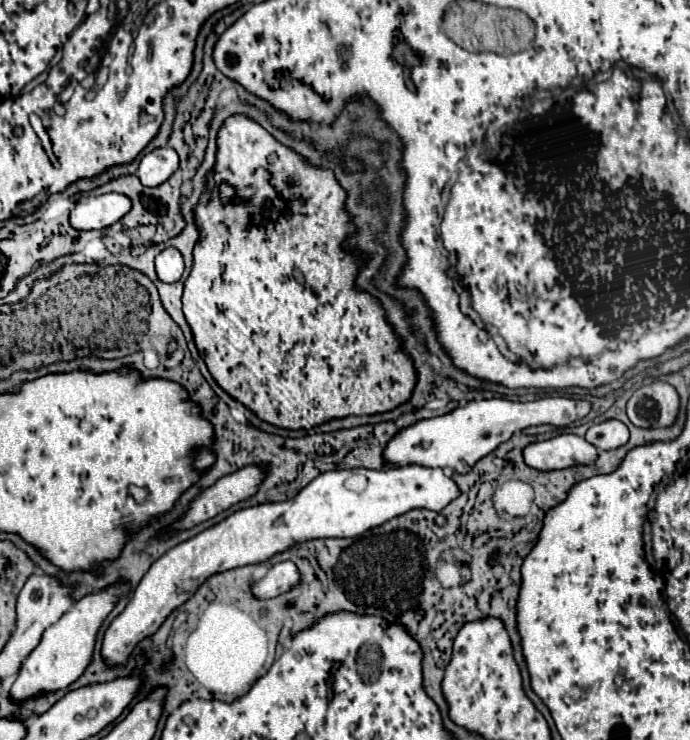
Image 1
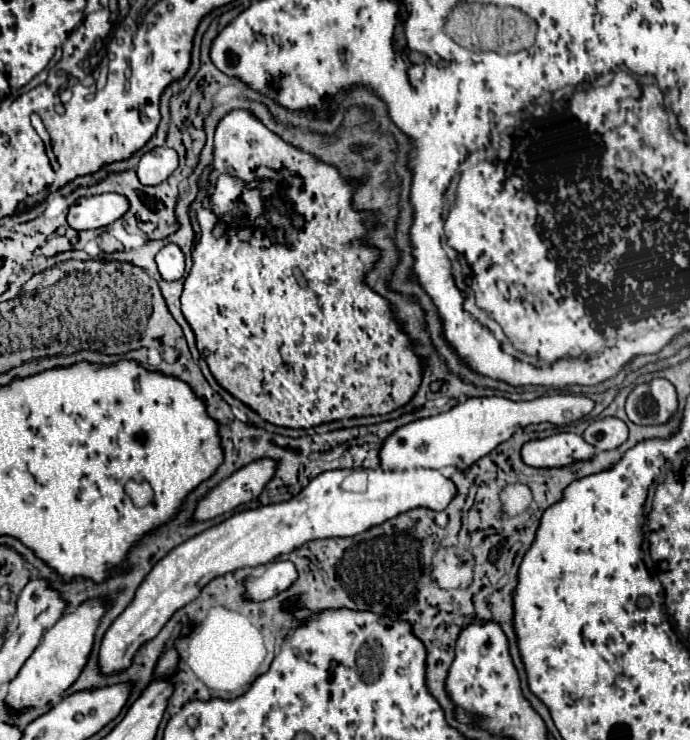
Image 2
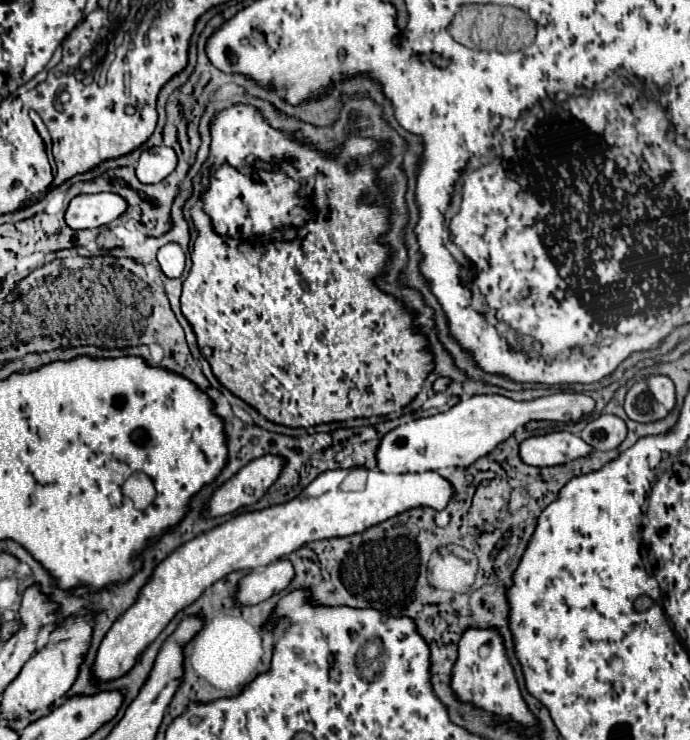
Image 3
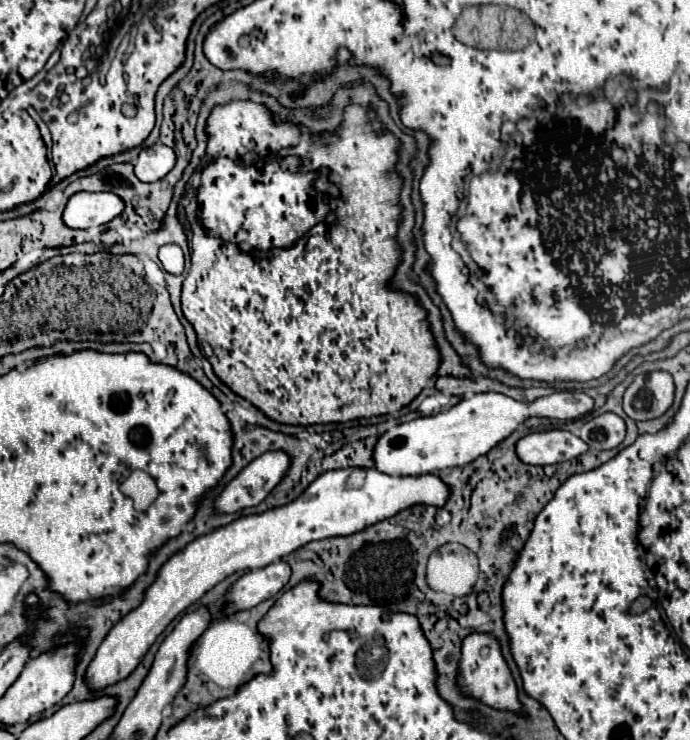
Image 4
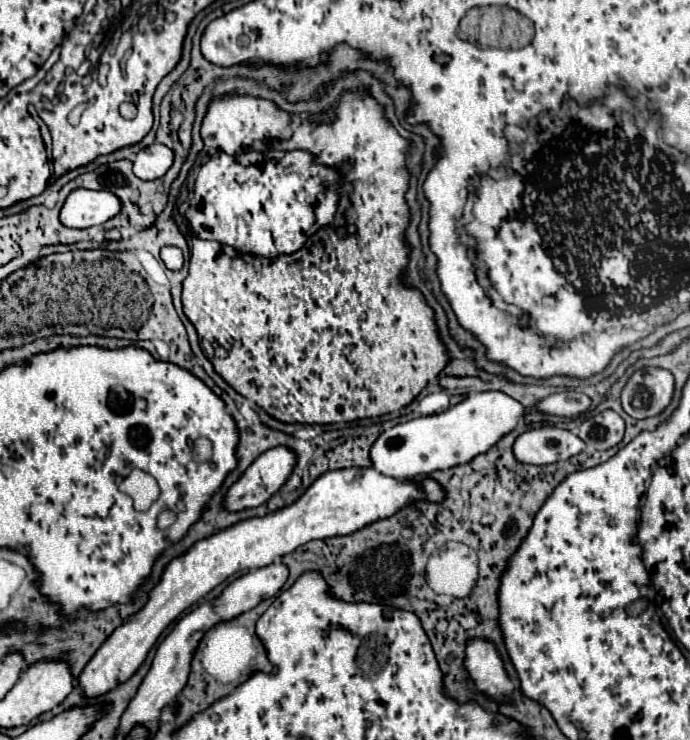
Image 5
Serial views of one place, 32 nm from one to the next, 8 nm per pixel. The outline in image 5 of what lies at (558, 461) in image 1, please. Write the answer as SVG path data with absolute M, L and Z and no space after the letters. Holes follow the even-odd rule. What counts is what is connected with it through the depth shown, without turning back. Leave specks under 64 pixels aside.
M536 428L528 430L514 442L514 456L524 464L554 464L558 460L568 460L586 450L586 444L562 428Z

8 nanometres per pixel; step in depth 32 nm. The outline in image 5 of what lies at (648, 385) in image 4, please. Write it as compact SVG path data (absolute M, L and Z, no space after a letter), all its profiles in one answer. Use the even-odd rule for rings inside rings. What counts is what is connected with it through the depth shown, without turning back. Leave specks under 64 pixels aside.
M652 368L646 374L634 372L622 390L622 408L628 416L632 416L636 420L652 418L652 416L658 416L660 412L664 412L668 408L668 404L672 402L672 394L674 394L674 378L668 370Z

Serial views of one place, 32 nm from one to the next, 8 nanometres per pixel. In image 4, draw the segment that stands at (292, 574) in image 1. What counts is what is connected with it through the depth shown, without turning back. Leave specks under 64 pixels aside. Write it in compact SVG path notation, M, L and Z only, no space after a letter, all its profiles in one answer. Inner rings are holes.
M284 560L272 562L262 570L252 570L244 574L226 594L226 600L228 600L226 612L252 608L272 598L288 584L290 576L292 576L292 568Z

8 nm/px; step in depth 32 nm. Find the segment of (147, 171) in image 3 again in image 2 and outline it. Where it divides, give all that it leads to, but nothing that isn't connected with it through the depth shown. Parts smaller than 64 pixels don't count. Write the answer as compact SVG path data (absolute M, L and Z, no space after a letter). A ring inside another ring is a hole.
M160 146L160 148L154 148L152 152L146 152L140 158L136 174L144 186L156 186L164 182L176 168L178 168L176 150L168 146Z

